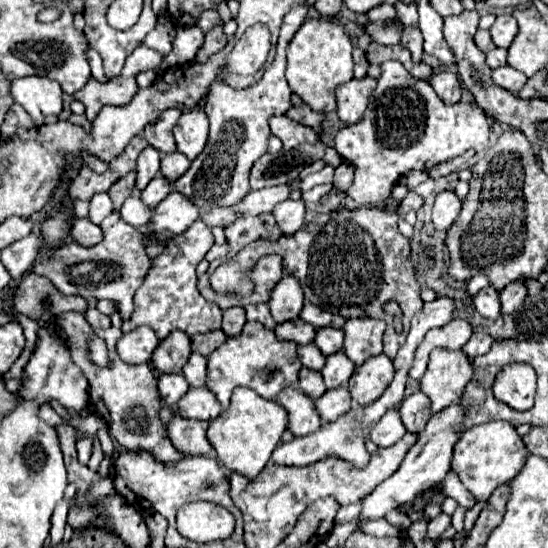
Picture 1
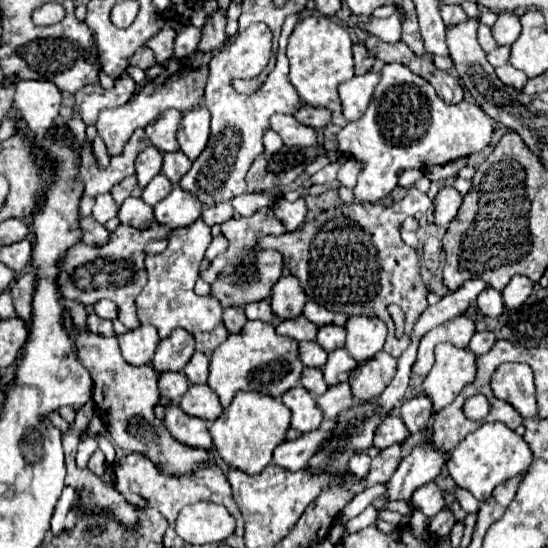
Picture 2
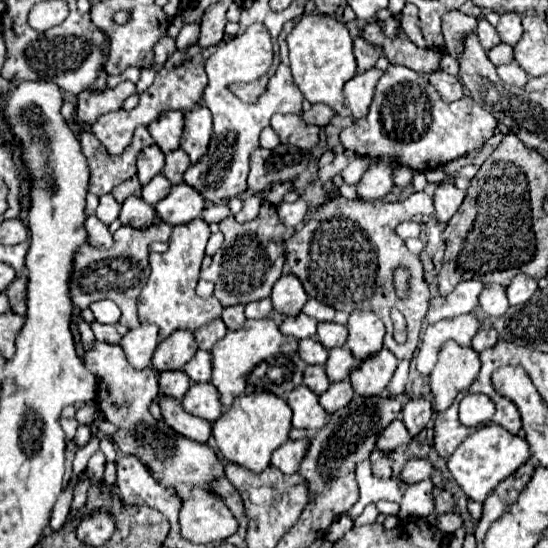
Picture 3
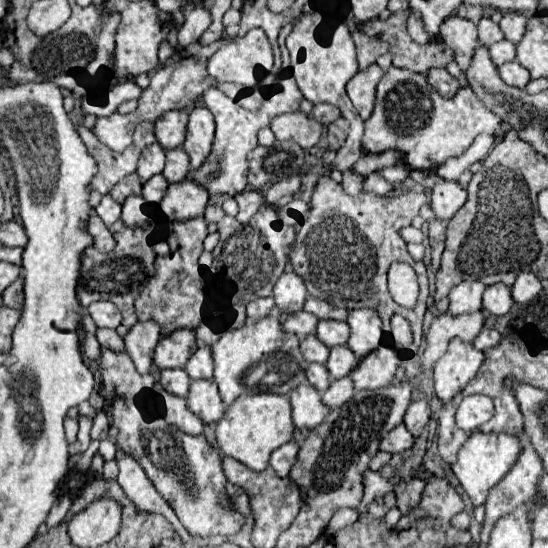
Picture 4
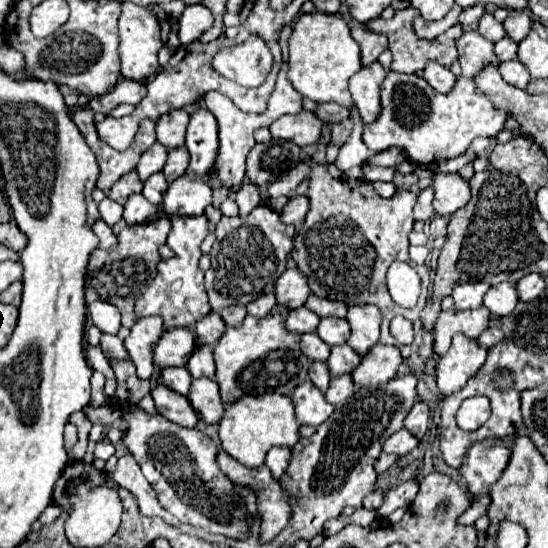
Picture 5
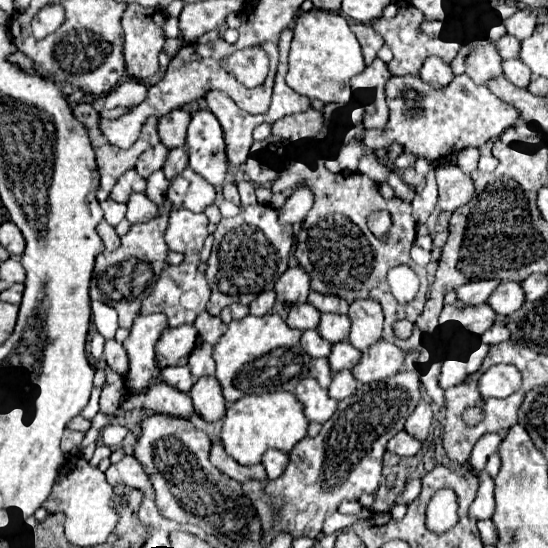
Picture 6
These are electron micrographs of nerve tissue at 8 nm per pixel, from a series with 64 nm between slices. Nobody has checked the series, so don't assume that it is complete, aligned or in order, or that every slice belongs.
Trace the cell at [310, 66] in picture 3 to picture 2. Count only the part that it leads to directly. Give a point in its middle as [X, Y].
[321, 55]

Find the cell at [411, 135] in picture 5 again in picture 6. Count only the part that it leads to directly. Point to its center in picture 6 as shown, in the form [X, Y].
[432, 123]

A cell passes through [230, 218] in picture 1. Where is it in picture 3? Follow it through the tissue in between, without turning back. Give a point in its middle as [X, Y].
[216, 213]

